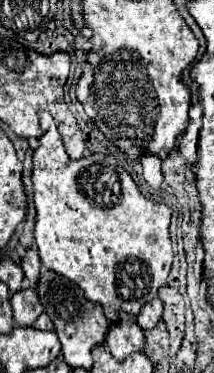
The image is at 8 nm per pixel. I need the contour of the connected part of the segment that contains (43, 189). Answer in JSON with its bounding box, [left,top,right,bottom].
[32,112,172,322]

